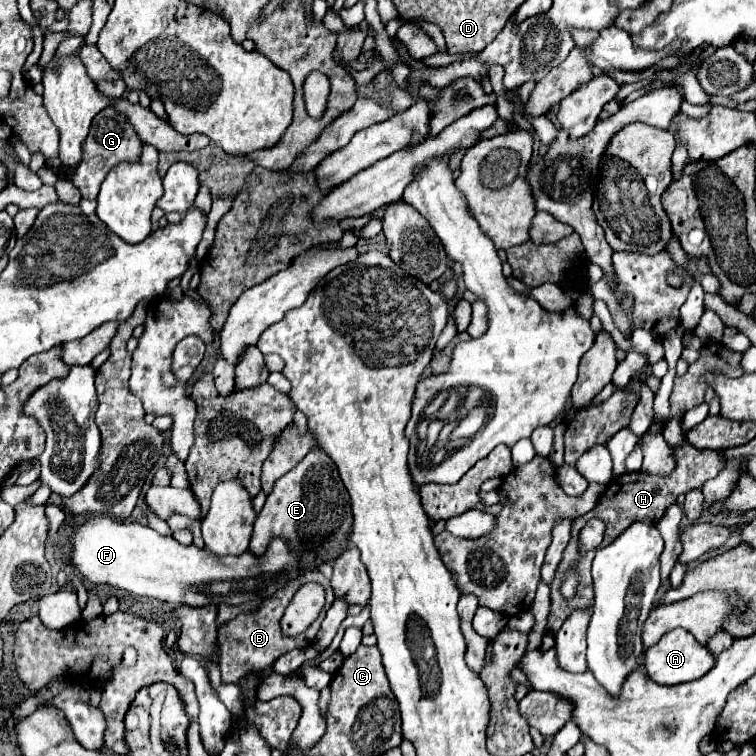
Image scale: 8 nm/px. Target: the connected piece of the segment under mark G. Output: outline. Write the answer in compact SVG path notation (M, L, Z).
M109 106L105 110L101 110L95 118L93 118L93 124L91 124L91 130L89 130L89 136L85 140L85 146L83 146L83 162L81 166L75 170L75 176L73 176L73 182L75 186L79 188L81 196L83 198L89 198L89 200L95 200L97 194L99 194L99 186L101 182L105 180L107 172L117 166L119 162L125 162L125 160L137 160L141 156L141 148L143 148L143 142L141 138L137 136L135 128L129 124L129 120L125 118L125 114L121 114L117 108Z

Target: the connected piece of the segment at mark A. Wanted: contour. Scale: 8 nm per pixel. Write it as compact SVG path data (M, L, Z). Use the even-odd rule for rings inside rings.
M675 628L663 634L663 638L655 646L651 646L645 652L645 656L647 656L647 662L645 662L647 674L661 684L681 684L681 682L697 680L703 674L707 674L715 664L715 656L707 650L707 646L699 644L687 630L681 630L681 628Z

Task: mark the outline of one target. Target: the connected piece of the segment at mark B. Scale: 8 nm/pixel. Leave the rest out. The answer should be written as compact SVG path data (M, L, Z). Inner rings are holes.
M303 570L301 576L289 580L281 590L277 590L277 594L273 594L271 598L267 598L257 612L253 614L241 614L237 616L235 620L231 620L229 624L225 626L219 626L219 668L221 672L221 678L224 683L238 683L239 679L243 677L251 670L263 670L265 666L271 666L279 656L287 654L289 650L293 648L307 648L311 642L305 638L305 634L299 634L299 636L283 636L281 632L281 616L285 612L285 608L289 606L293 594L299 590L301 584L305 582L319 582L323 588L325 588L325 606L317 618L317 622L313 622L309 626L311 632L317 632L319 630L319 624L323 622L327 610L331 608L335 596L333 596L333 588L329 584L329 580L319 572L319 570Z

